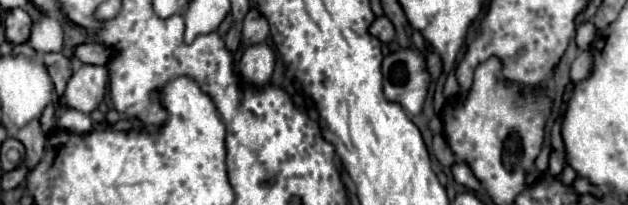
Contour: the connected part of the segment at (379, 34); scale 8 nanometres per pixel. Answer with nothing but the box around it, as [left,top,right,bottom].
[369,16,395,44]

